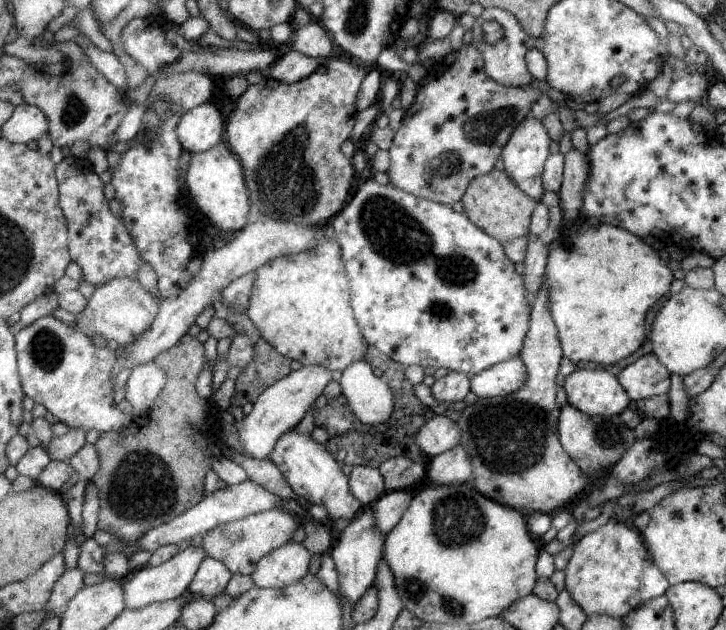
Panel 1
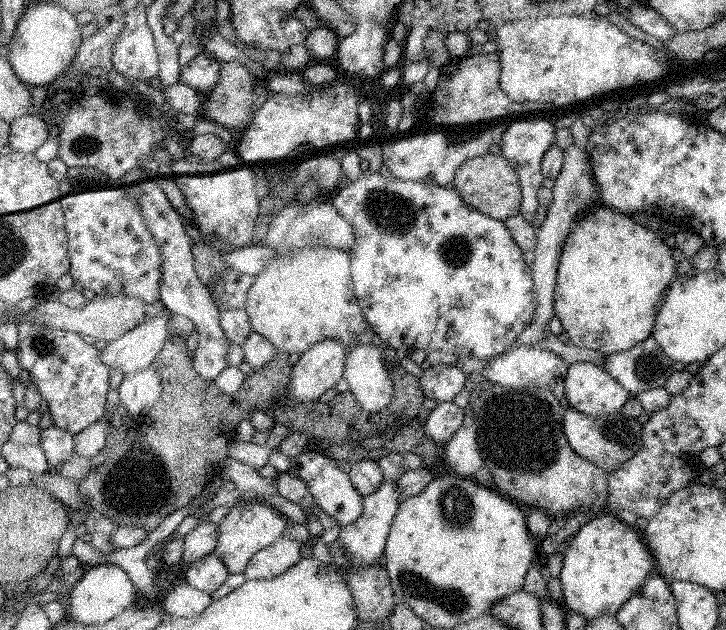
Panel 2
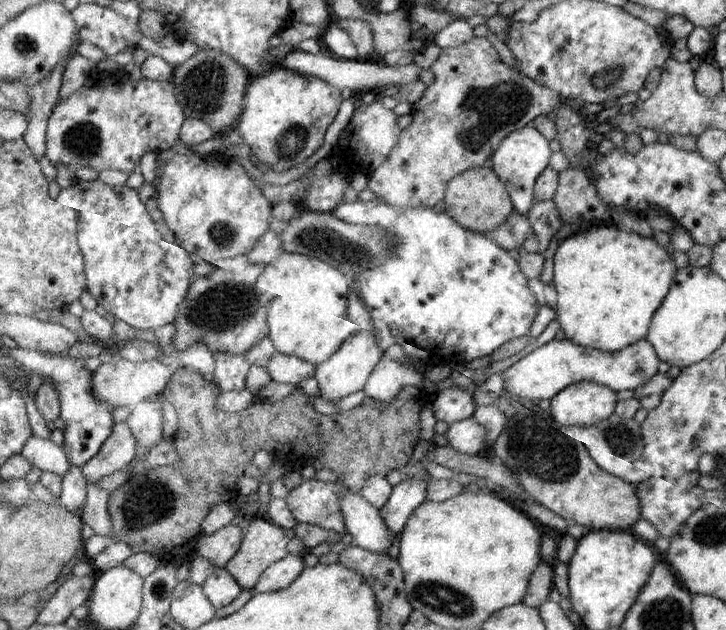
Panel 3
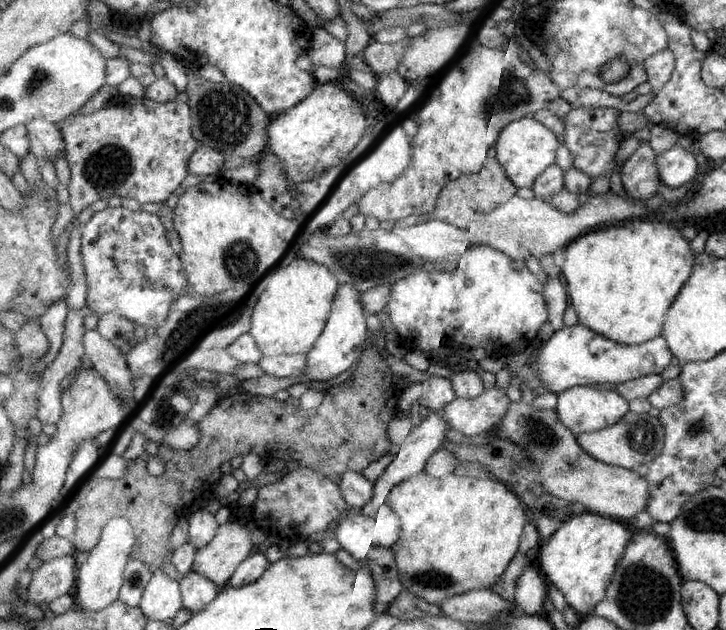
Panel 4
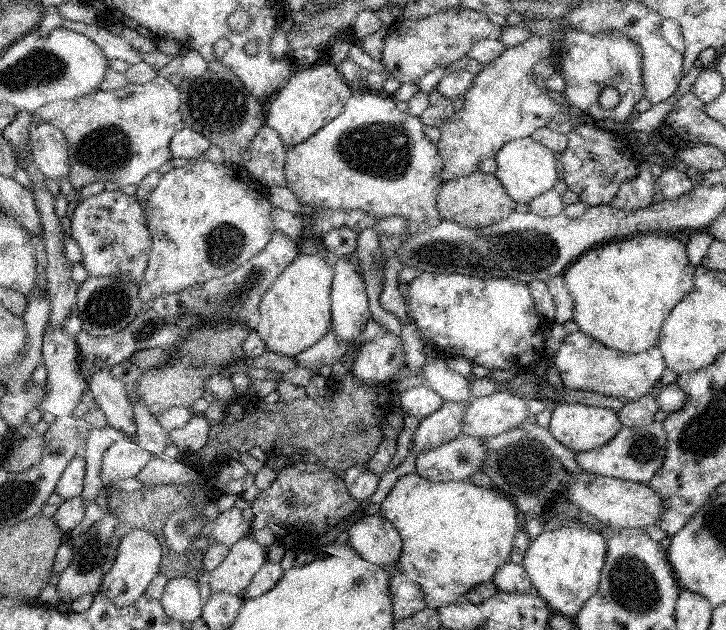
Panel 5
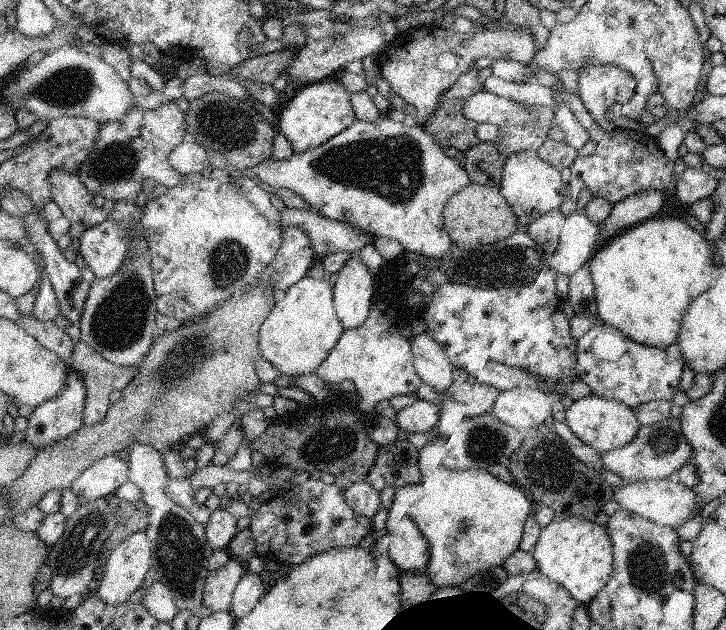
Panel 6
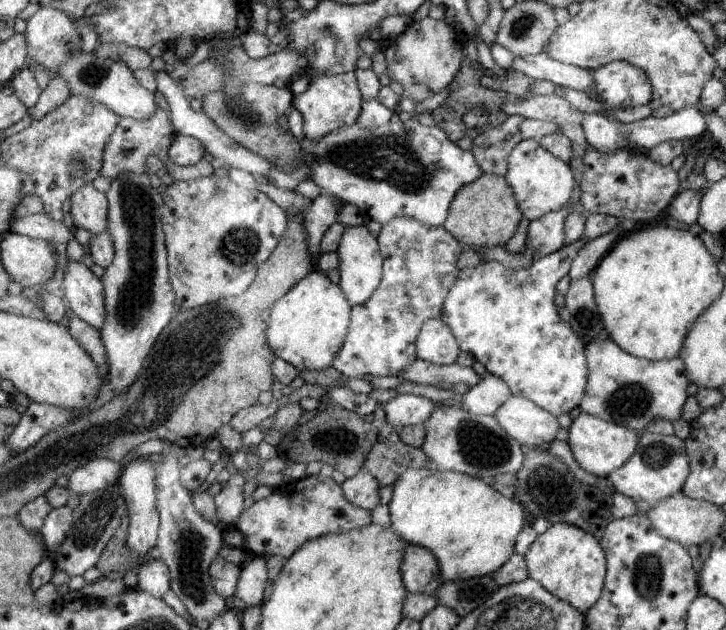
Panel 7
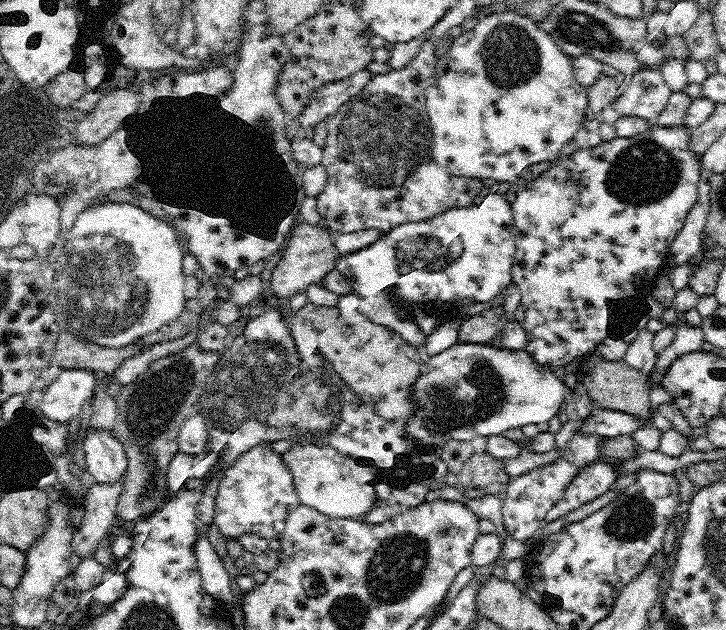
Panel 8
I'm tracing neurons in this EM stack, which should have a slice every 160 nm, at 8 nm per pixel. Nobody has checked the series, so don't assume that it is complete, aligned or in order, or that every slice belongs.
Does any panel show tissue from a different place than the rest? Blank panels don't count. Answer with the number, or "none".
8

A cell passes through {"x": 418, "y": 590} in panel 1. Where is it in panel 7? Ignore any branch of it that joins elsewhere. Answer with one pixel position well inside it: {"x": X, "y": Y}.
{"x": 474, "y": 530}

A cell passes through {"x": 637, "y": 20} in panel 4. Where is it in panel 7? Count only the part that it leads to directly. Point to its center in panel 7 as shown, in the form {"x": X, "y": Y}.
{"x": 623, "y": 85}

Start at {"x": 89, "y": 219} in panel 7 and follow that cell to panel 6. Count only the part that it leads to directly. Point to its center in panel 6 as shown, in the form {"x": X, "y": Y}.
{"x": 72, "y": 194}

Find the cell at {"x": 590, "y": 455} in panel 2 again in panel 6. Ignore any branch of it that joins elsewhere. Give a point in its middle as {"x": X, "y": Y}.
{"x": 660, "y": 452}

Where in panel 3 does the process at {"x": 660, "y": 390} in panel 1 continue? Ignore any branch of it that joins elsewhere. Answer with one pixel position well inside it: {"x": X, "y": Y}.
{"x": 543, "y": 375}

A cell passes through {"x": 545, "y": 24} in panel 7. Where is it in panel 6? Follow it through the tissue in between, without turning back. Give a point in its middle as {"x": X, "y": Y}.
{"x": 410, "y": 64}

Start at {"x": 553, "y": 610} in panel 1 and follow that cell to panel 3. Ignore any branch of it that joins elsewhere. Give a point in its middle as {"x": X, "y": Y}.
{"x": 523, "y": 625}

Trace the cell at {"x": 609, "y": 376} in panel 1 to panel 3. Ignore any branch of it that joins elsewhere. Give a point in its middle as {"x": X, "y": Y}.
{"x": 584, "y": 403}

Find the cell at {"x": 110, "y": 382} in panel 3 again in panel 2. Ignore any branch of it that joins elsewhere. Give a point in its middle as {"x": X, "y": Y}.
{"x": 138, "y": 351}

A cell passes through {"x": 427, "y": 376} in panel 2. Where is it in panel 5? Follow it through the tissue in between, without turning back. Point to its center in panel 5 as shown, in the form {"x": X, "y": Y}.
{"x": 423, "y": 401}

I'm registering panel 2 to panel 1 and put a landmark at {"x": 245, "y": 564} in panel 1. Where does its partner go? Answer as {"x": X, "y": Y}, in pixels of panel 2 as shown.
{"x": 244, "y": 558}

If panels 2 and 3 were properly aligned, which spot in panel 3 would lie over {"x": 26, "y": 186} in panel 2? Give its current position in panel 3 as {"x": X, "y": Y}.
{"x": 12, "y": 170}

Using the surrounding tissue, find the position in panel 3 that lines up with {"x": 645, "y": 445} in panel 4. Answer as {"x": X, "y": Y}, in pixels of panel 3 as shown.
{"x": 634, "y": 451}

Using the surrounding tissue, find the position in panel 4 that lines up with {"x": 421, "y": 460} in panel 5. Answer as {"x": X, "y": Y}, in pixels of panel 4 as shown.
{"x": 427, "y": 450}

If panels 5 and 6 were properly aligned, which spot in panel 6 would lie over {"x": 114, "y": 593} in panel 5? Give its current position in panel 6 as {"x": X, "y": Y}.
{"x": 100, "y": 600}

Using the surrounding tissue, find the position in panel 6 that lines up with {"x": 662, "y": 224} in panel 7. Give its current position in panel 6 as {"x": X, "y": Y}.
{"x": 667, "y": 213}

